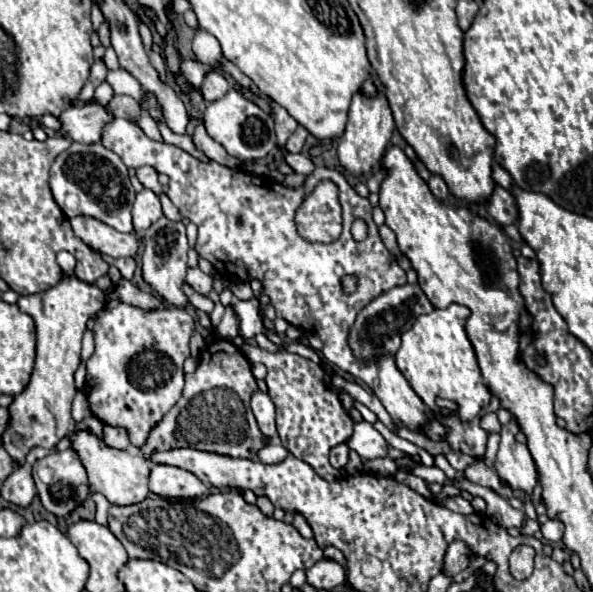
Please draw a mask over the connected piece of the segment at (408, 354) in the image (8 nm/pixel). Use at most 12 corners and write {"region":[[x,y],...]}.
{"region":[[469,308],[415,320],[395,354],[417,396],[471,422],[491,400],[465,332]]}

